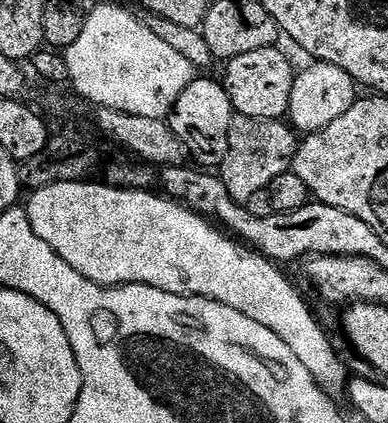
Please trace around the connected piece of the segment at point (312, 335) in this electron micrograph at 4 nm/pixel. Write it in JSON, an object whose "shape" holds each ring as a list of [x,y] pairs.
{"shape":[[[81,181],[36,188],[27,202],[31,229],[75,273],[101,287],[142,283],[167,293],[197,295],[227,305],[271,329],[307,365],[307,373],[322,391],[337,397],[346,390],[347,374],[332,341],[274,260],[234,241],[209,219],[164,194],[124,191],[101,181],[77,182]]]}

